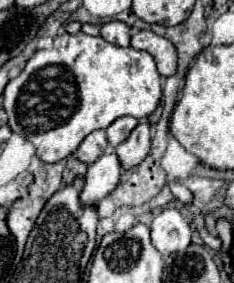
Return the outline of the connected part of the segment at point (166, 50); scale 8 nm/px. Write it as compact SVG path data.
M142 29L132 35L132 47L148 51L154 57L158 73L162 77L170 77L176 73L176 49L166 37L160 37L150 29Z

